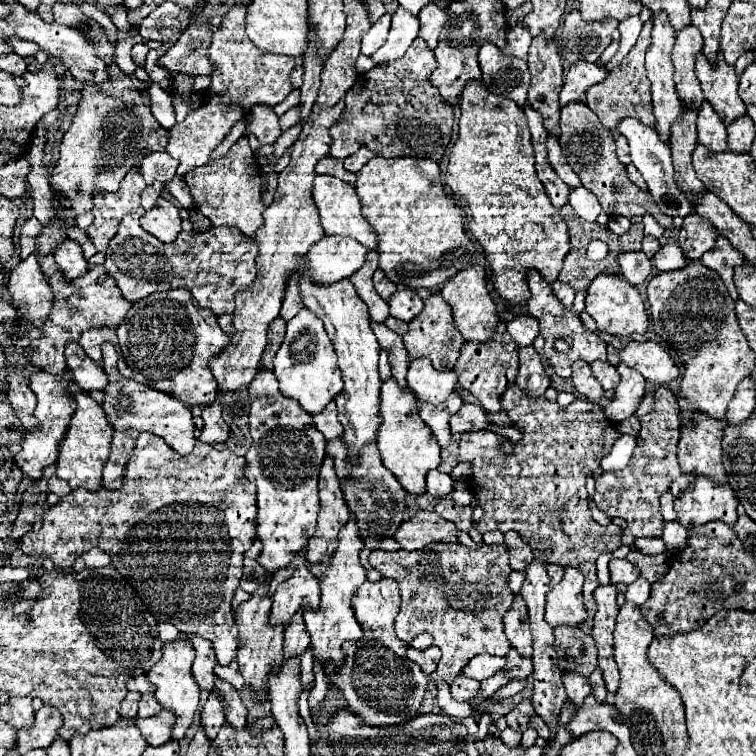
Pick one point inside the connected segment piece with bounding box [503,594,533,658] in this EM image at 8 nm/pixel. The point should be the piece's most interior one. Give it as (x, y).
(516, 624)

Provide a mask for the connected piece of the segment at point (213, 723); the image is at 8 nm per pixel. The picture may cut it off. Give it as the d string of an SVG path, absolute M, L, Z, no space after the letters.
M211 692L203 710L201 710L201 724L205 726L205 732L209 734L209 738L213 740L219 732L219 728L225 722L225 714L223 714L223 706L221 706L221 698L217 692Z

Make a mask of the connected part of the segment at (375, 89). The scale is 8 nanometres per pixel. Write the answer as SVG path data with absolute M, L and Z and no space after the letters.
M415 38L407 54L399 60L373 66L361 74L345 96L345 110L337 124L329 128L333 138L331 156L347 158L357 148L367 146L383 158L431 158L441 160L453 130L453 108L429 82L435 70L435 56L423 38Z

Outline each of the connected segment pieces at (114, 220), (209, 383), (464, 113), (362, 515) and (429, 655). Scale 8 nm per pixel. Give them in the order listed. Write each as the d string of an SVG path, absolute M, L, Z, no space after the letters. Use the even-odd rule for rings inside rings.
M131 170L123 182L119 192L115 194L97 194L93 198L93 224L85 230L99 252L105 252L109 240L117 234L119 222L125 214L137 212L141 206L141 192L145 190L145 180L137 170Z
M173 288L137 300L117 326L117 338L137 382L169 392L189 408L207 406L215 400L217 382L209 370L209 358L229 344L229 336L221 330L217 316L209 308L199 308L193 302L189 290Z
M479 80L465 84L459 100L459 138L451 148L445 182L467 216L467 226L477 242L483 246L485 260L493 272L493 286L497 294L517 306L527 304L527 272L535 268L549 284L553 284L561 272L563 258L569 252L569 228L565 226L559 210L549 202L541 180L535 170L535 154L531 146L531 134L523 108L513 100L491 94Z
M341 438L337 440L329 440L327 442L327 454L333 456L335 460L335 470L341 482L341 490L345 496L345 502L349 504L349 508L355 512L357 516L357 524L359 524L359 534L365 540L365 548L361 550L361 564L367 566L367 556L371 550L375 550L377 538L383 536L393 536L395 530L399 528L399 524L403 522L403 512L405 512L405 490L401 488L401 484L397 482L397 478L391 474L391 470L387 470L379 458L379 450L375 444L369 444L363 448L363 452L359 454L359 462L349 466L347 462L347 450Z
M409 646L407 658L413 660L413 662L417 662L417 664L421 666L421 670L425 670L425 674L431 674L431 672L437 668L435 662L437 662L437 658L439 658L439 650L437 650L435 646L429 646L429 648L425 648L425 650L415 650L415 648Z

